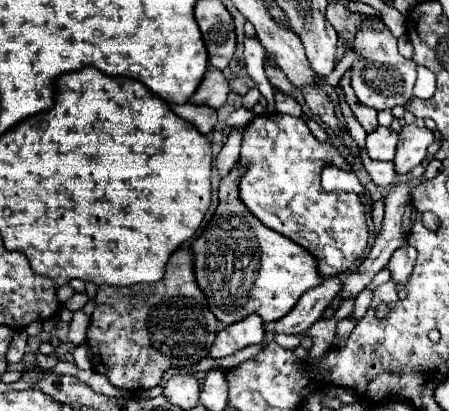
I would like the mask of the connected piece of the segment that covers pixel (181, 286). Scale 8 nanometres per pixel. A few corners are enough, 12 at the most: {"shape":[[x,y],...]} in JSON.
{"shape":[[191,247],[157,283],[101,285],[93,371],[151,389],[209,355]]}

